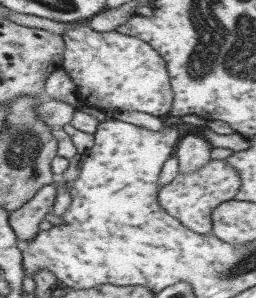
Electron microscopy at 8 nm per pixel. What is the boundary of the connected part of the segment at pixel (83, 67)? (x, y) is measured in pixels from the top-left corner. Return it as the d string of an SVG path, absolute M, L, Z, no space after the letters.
M88 24L73 25L60 36L63 40L63 58L57 62L72 80L81 104L101 107L109 111L111 108L145 112L163 119L171 110L173 91L169 85L169 75L163 57L155 52L146 42L138 38L125 36L119 32L96 32Z

